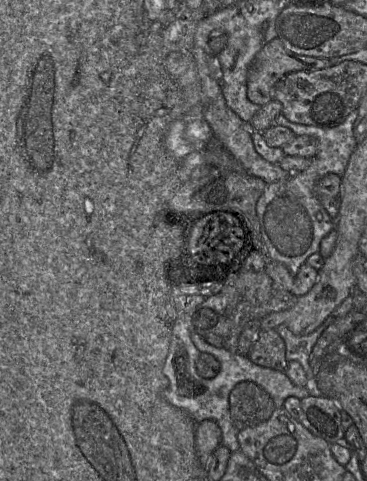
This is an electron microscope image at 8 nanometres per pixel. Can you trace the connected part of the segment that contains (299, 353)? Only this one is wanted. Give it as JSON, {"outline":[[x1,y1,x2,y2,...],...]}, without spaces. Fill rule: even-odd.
{"outline":[[331,314,331,316,329,316,315,331,303,336,295,335,283,324,277,326,275,329,284,340,286,360,288,362,293,360,299,362,309,382,314,382,314,372,310,366,310,354,312,352,312,349,323,331,335,319,336,318]]}

